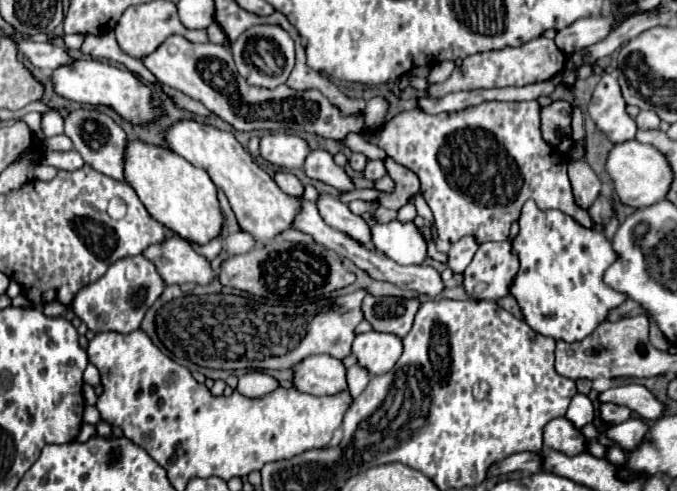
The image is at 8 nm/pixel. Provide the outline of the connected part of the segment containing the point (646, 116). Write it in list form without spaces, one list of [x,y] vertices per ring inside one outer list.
[[[641,111],[635,121],[639,129],[659,129],[659,123],[661,123],[661,119],[653,111]]]

